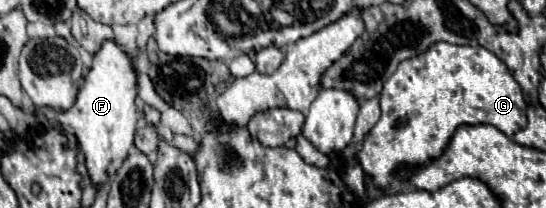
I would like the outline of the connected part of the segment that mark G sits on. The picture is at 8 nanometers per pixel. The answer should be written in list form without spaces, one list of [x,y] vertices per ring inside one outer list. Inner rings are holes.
[[[432,44],[424,54],[400,62],[380,92],[382,116],[366,134],[358,160],[382,192],[394,182],[408,182],[412,166],[438,158],[460,126],[492,124],[512,138],[526,126],[526,100],[510,70],[482,46]]]

